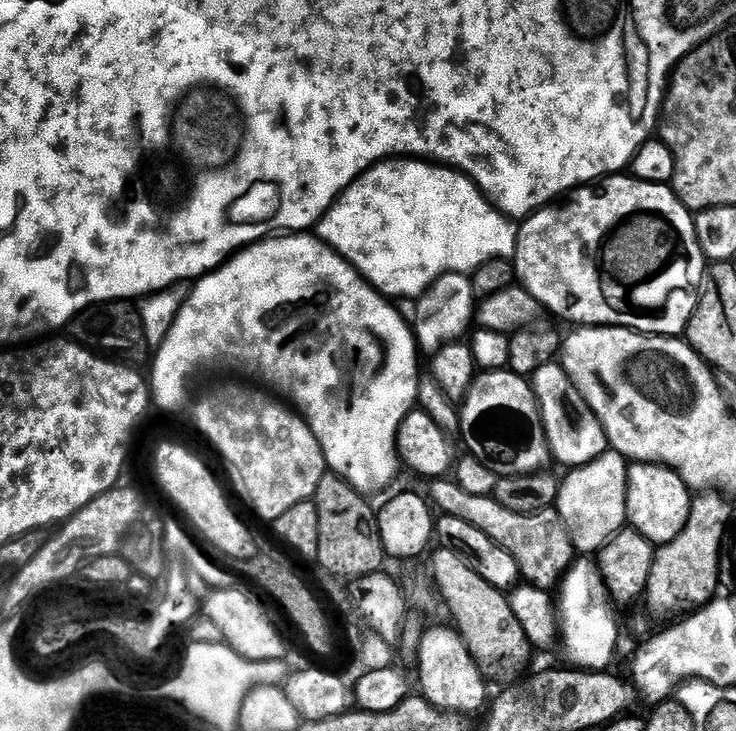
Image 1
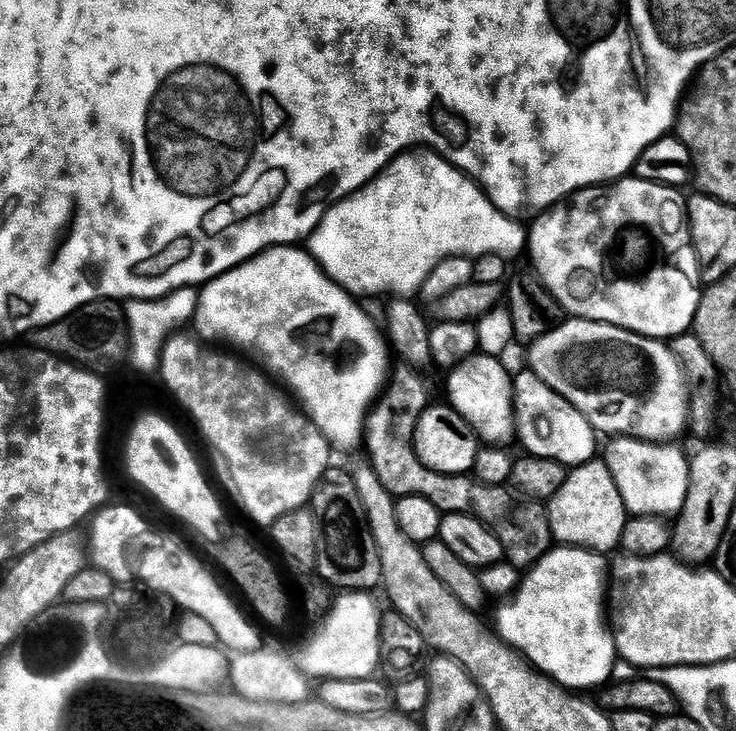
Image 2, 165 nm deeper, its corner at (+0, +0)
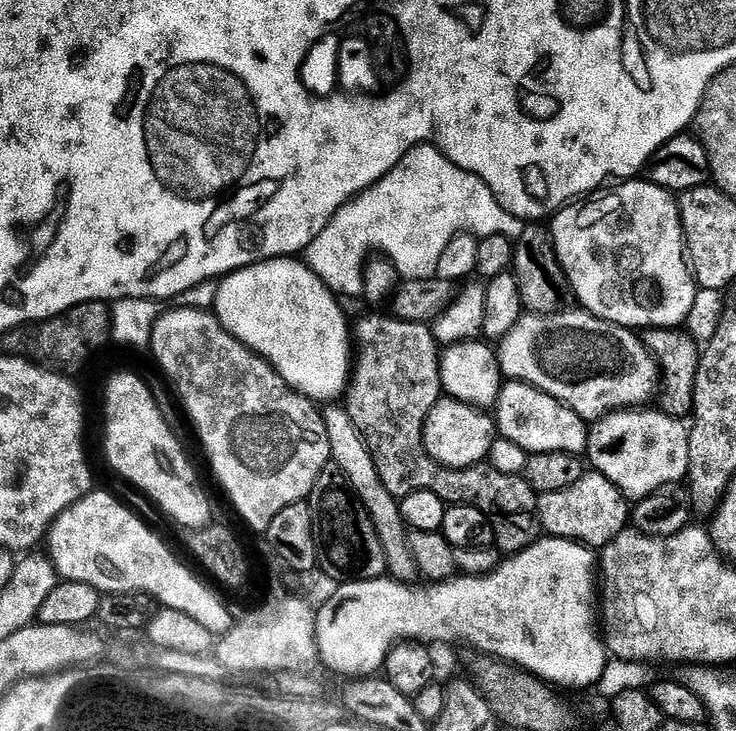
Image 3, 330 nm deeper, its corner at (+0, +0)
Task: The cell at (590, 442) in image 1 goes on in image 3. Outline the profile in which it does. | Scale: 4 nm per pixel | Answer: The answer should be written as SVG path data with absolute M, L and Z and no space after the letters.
M521 380L505 383L494 405L494 419L501 437L514 442L525 452L583 453L588 447L589 425L573 408L566 407L558 398L538 390Z

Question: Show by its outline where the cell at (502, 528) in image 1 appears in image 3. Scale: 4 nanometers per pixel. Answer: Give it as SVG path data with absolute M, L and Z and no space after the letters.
M387 315L364 316L357 324L355 321L354 344L358 351L346 389L348 413L368 444L382 486L397 498L418 490L430 490L449 506L474 506L492 523L495 547L501 553L524 552L542 536L540 516L536 513L537 492L523 475L504 474L488 462L478 463L473 468L447 468L430 458L424 445L424 427L430 410L442 399L442 352L429 325Z

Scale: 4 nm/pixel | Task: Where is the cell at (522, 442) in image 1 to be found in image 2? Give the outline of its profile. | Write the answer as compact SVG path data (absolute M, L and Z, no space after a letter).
M477 354L463 360L451 369L448 380L448 396L451 407L463 416L472 431L485 445L507 446L518 436L516 406L514 403L514 380L504 369L503 359Z

